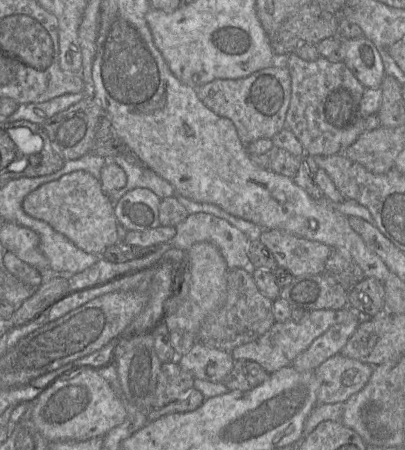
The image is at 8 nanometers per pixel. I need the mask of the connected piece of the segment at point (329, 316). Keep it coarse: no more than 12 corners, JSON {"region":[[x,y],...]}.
{"region":[[349,307],[275,321],[237,346],[234,360],[268,373],[289,366],[331,326],[352,321]]}

